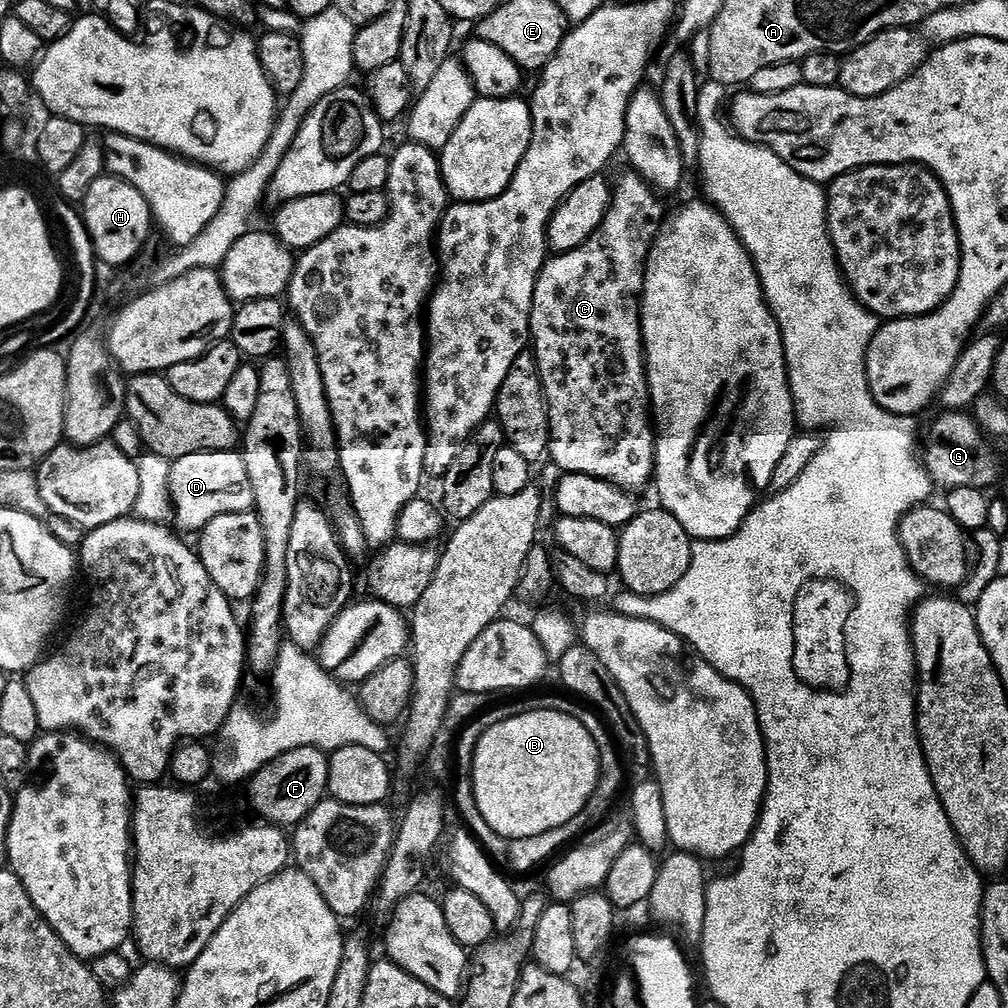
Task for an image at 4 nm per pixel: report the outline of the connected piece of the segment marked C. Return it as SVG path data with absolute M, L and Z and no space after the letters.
M627 175L611 189L608 209L598 230L582 246L545 259L544 269L536 278L528 327L530 348L536 357L548 403L550 460L561 468L561 473L586 474L633 490L647 484L649 487L656 471L657 435L648 399L640 298L644 291L644 263L666 219L666 211L651 184L641 176Z

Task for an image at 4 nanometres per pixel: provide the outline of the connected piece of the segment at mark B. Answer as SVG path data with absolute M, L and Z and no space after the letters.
M536 708L533 712L520 712L517 716L505 715L494 726L490 726L482 734L476 752L472 756L472 789L478 802L478 810L482 810L482 818L486 818L489 833L505 836L505 841L515 842L522 838L534 838L538 834L555 832L557 828L566 826L575 816L583 812L584 807L592 801L593 794L600 784L600 748L594 742L592 731L571 711L559 712L556 708Z

